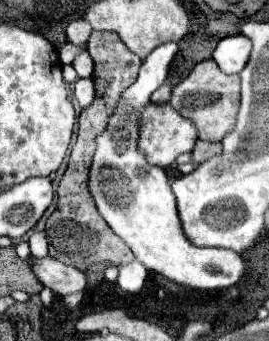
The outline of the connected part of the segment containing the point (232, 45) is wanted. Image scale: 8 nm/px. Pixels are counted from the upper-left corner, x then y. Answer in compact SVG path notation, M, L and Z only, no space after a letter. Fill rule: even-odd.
M226 36L218 42L214 50L214 62L220 66L224 74L240 74L244 70L244 64L248 62L250 52L252 42L246 36Z

